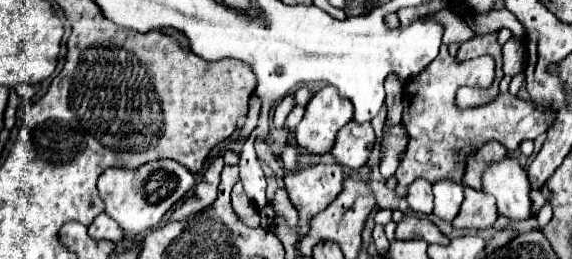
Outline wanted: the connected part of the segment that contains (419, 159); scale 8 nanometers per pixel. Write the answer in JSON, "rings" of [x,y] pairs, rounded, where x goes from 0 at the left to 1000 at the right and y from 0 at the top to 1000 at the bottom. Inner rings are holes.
{"rings":[[[778,170],[771,174],[767,212],[755,247],[748,247],[748,263],[741,263],[741,278],[734,278],[734,293],[713,309],[713,324],[706,332],[703,479],[713,502],[717,548],[689,672],[689,687],[696,695],[696,764],[710,757],[713,718],[727,687],[748,687],[748,703],[755,710],[766,695],[790,695],[808,710],[818,587],[829,587],[832,571],[839,571],[839,556],[853,556],[857,541],[867,541],[881,556],[888,587],[899,587],[913,541],[934,541],[941,517],[955,510],[969,463],[965,425],[948,425],[937,402],[909,378],[871,378],[871,394],[850,409],[801,425],[794,402],[794,363],[804,332],[818,324],[818,309],[829,309],[829,332],[836,340],[860,332],[867,270],[864,224],[839,216],[829,232],[801,239],[794,216],[787,216]]]}

